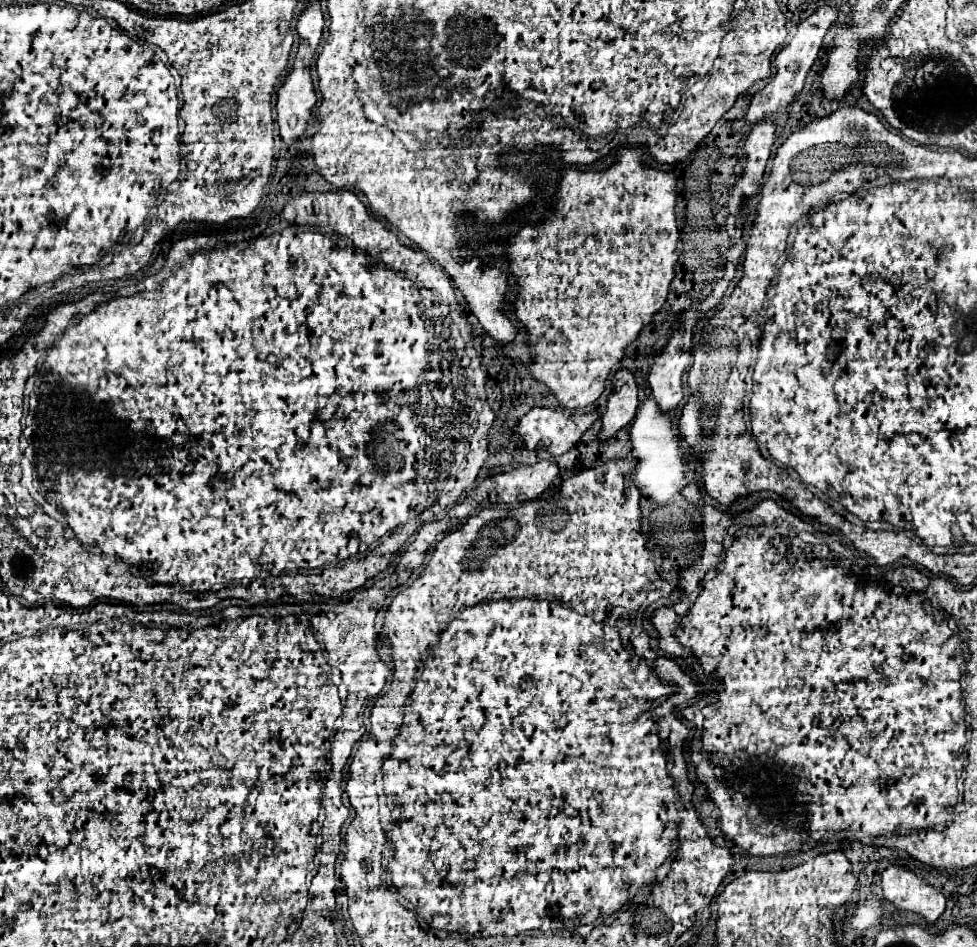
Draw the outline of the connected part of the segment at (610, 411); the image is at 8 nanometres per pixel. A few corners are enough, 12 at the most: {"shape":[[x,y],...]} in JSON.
{"shape":[[620,369],[612,381],[600,439],[616,435],[634,419],[638,383]]}

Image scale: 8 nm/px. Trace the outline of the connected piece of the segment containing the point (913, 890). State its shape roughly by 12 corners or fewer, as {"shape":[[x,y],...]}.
{"shape":[[904,865],[884,869],[890,903],[934,923],[944,913],[944,893]]}

